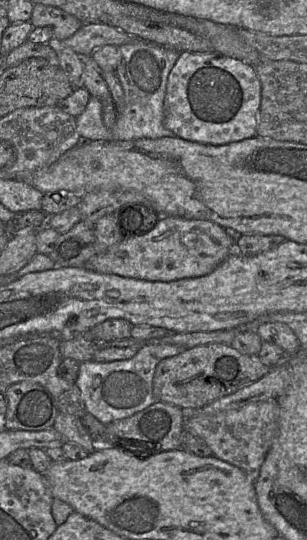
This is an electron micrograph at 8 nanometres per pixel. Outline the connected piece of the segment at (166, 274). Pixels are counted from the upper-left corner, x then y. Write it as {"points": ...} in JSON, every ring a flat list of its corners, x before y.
{"points":[[160,216,155,227,147,233,123,238,107,251,95,254,82,267,103,274,147,281,172,281,207,275,234,251,234,238,222,226,207,220,185,219,175,216]]}

